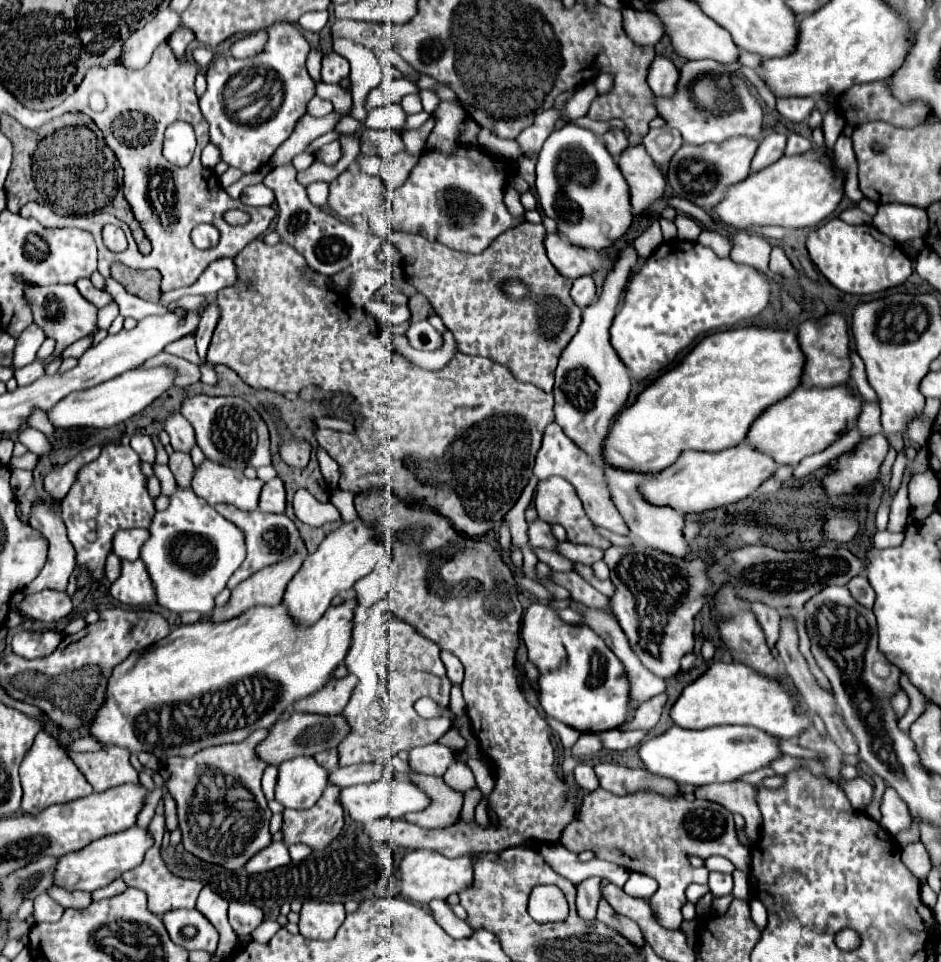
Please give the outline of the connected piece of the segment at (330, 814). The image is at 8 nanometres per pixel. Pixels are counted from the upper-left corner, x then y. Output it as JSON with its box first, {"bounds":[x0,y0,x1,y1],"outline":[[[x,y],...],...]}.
{"bounds":[284,785,344,849],"outline":[[[328,785],[324,795],[312,809],[284,809],[284,843],[304,843],[312,849],[324,849],[344,825],[344,811],[336,799],[338,791],[340,787]]]}

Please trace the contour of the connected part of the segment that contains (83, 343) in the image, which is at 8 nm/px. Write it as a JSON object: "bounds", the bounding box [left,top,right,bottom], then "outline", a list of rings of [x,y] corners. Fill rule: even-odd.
{"bounds":[62,335,92,359],"outline":[[[86,335],[86,337],[78,339],[76,343],[72,343],[70,347],[66,347],[66,349],[64,349],[64,353],[62,353],[62,359],[69,357],[79,359],[80,355],[82,355],[90,345],[92,345],[92,335]]]}

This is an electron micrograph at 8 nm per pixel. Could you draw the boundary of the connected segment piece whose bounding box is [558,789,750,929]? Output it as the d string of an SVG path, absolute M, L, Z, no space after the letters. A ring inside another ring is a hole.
M596 789L582 797L578 815L570 825L566 825L558 841L572 853L592 851L598 859L654 877L660 883L654 893L654 913L658 913L656 917L666 929L678 929L682 923L681 908L686 903L684 891L694 883L694 869L690 869L688 861L690 855L700 859L722 855L730 859L736 869L748 873L750 849L738 841L732 827L732 813L712 801L686 801L684 797L668 801L650 791L618 797L604 789Z

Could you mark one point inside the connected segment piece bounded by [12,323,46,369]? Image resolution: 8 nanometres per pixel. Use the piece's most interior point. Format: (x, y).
(28, 342)

